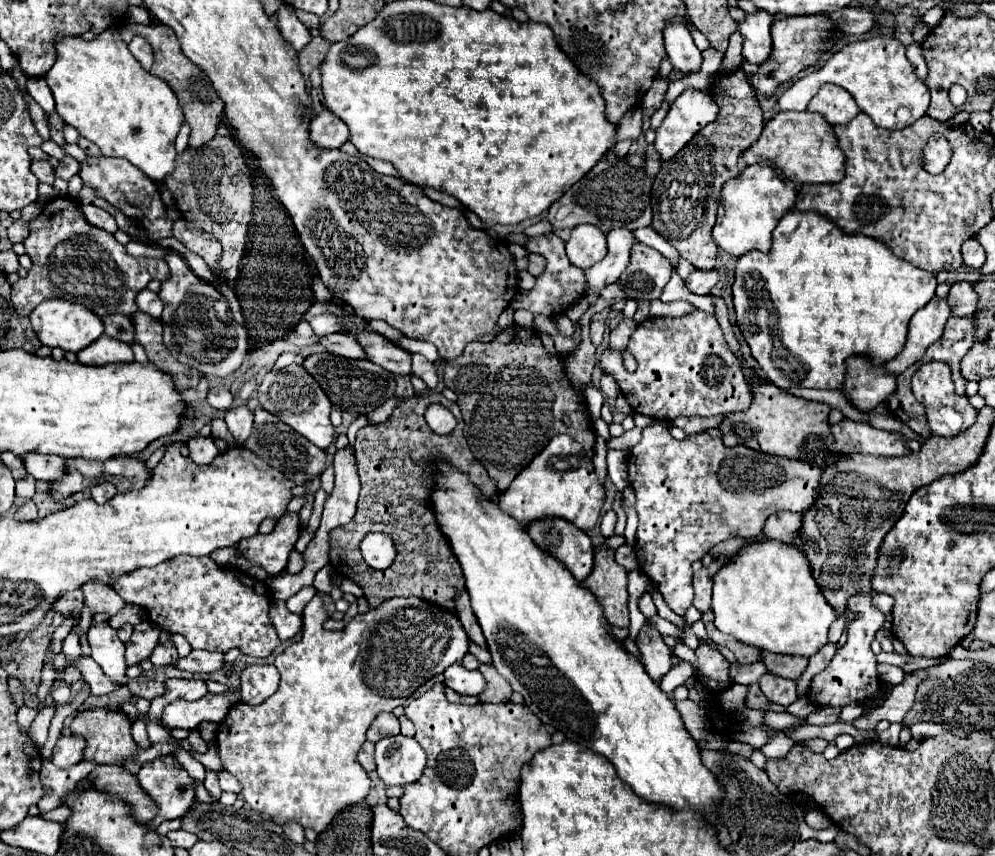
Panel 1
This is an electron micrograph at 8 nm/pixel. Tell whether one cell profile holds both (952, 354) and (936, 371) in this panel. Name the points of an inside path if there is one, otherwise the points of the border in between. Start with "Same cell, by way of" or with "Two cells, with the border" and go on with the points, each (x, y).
Two cells, with the border (917, 366), (933, 361), (948, 363), (953, 372), (956, 392), (963, 397), (967, 397)

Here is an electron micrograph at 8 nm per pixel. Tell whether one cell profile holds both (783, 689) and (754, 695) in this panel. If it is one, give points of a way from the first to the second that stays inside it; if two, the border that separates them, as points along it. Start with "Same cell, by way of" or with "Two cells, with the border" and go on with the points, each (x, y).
Two cells, with the border (758, 684), (760, 690), (762, 691), (762, 694), (766, 696), (766, 698), (772, 704), (785, 707)

